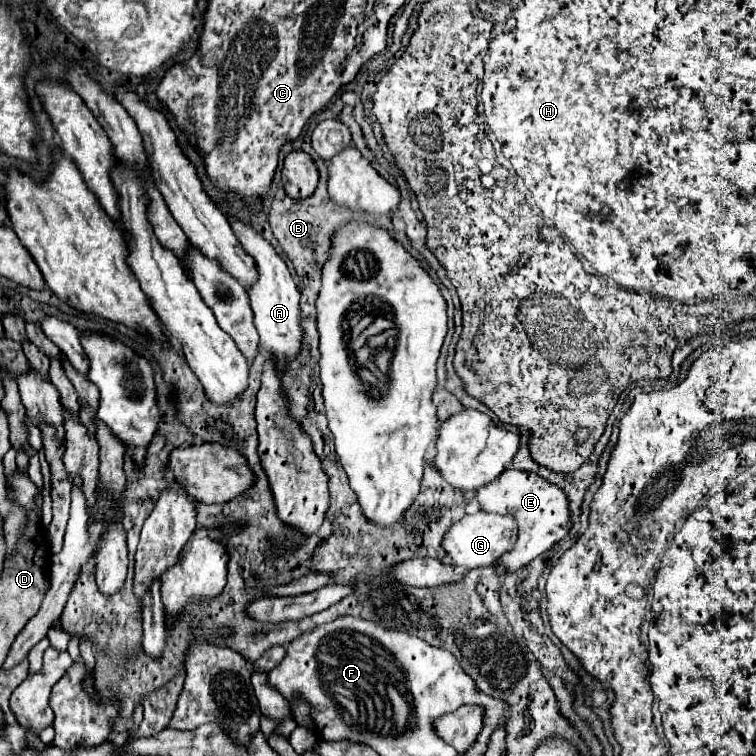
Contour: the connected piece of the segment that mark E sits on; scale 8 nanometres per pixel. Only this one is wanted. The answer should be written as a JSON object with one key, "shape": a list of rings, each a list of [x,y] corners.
{"shape":[[[508,468],[494,482],[482,486],[476,492],[476,498],[482,510],[512,514],[512,518],[518,524],[518,536],[514,548],[496,562],[496,568],[504,568],[506,572],[514,572],[526,566],[534,556],[540,556],[542,552],[550,550],[556,542],[560,542],[570,530],[570,512],[566,494],[556,486],[552,486],[550,482],[546,482],[544,478],[540,478],[538,474]]]}

